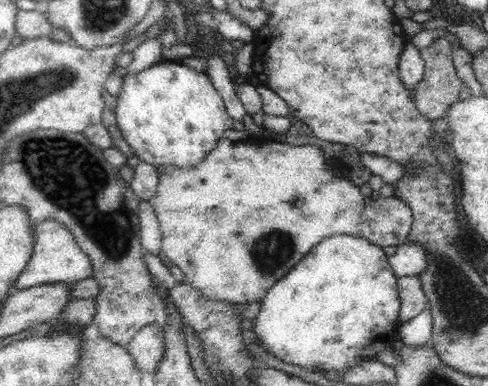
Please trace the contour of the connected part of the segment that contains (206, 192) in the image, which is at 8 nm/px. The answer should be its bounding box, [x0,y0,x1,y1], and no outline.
[150,136,366,306]

